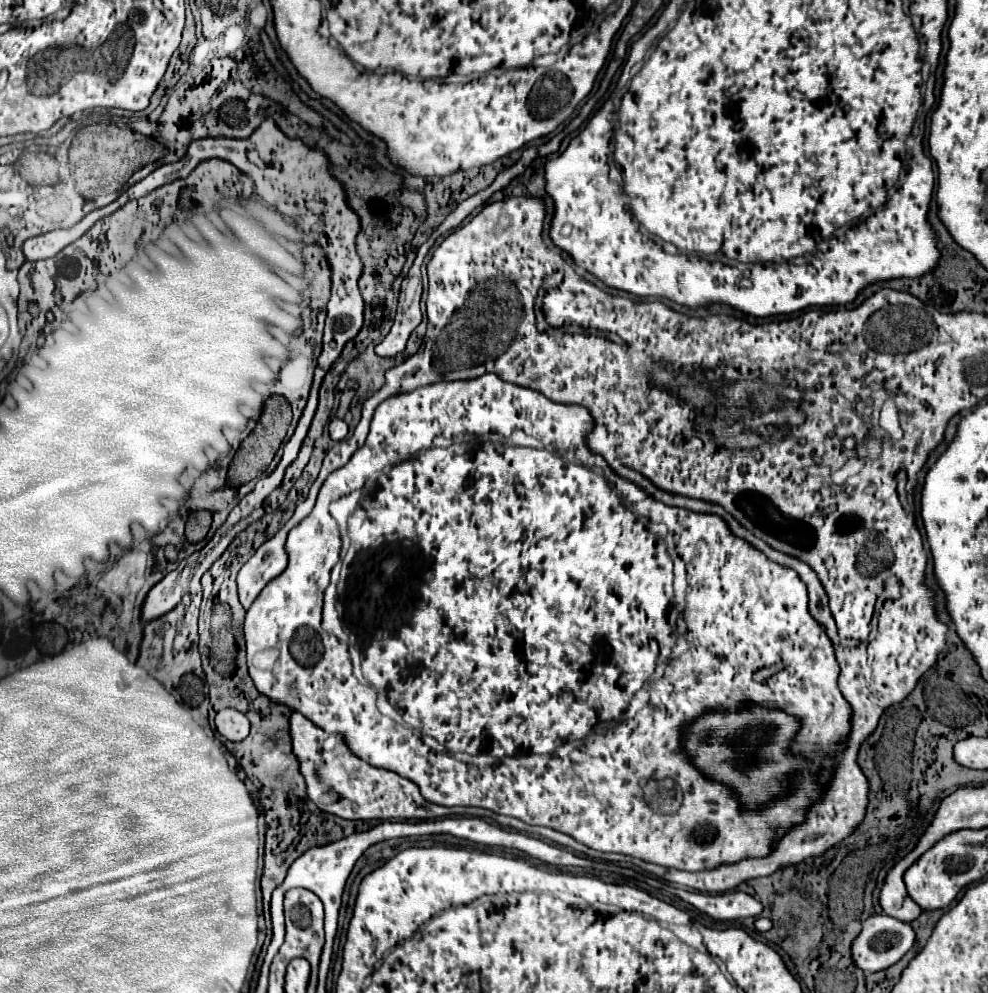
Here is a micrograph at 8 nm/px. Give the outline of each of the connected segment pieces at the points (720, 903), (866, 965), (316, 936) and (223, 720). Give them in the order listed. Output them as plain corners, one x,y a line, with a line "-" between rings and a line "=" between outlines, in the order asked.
675,889
675,895
683,901
691,903
699,911
707,913
713,919
729,921
729,919
743,919
743,917
757,917
761,913
761,903
743,891
728,891
719,895
705,895
693,893
685,889
=
871,915
869,919
863,921
859,935
851,943
851,959
853,965
865,973
875,973
891,967
897,963
915,943
915,931
911,929
909,923
897,921
889,915
=
289,889
285,893
285,901
283,901
283,909
285,909
285,943
281,945
279,953
275,955
275,965
287,965
291,959
295,957
303,957
307,959
311,965
319,965
319,957
321,957
321,949
323,949
323,903
319,901
319,897
307,889
=
223,709
215,717
215,725
219,735
229,741
243,741
249,735
249,721
237,709

